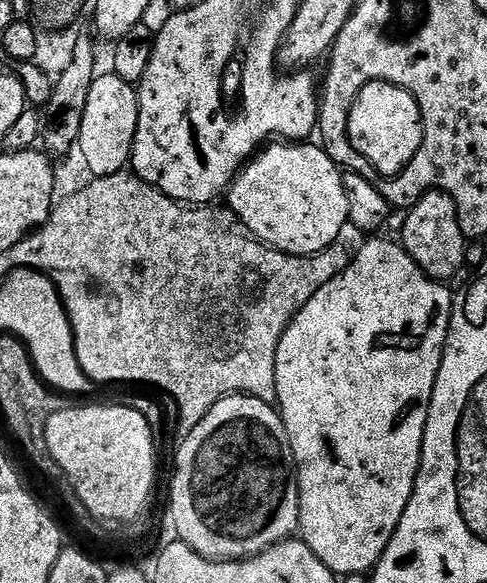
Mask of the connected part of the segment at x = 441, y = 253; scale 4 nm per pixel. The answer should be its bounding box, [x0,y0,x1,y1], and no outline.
[399,191,467,281]

